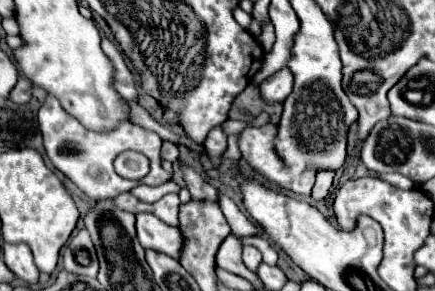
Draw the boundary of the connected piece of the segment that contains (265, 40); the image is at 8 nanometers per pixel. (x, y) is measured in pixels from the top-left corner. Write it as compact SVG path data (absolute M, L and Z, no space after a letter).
M270 21L264 23L264 27L262 27L262 35L258 37L258 43L262 45L262 49L264 49L266 53L272 49L272 45L274 45L274 27L272 27Z

